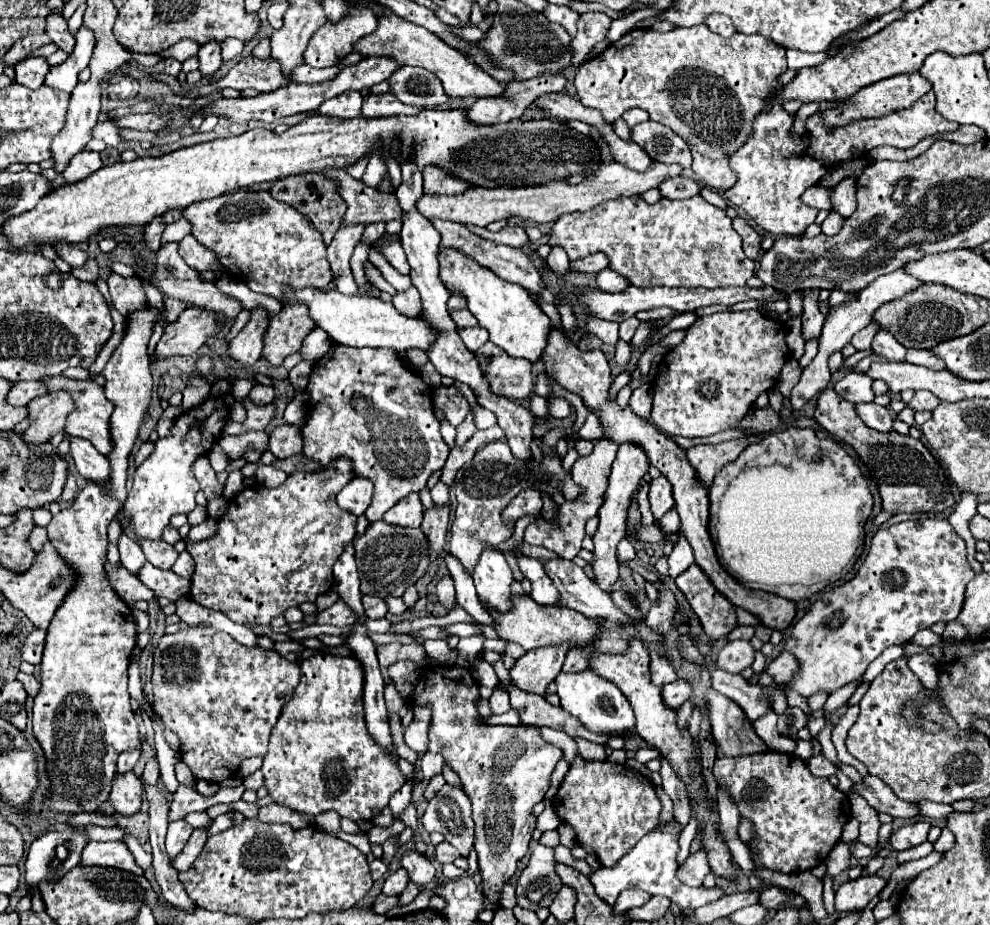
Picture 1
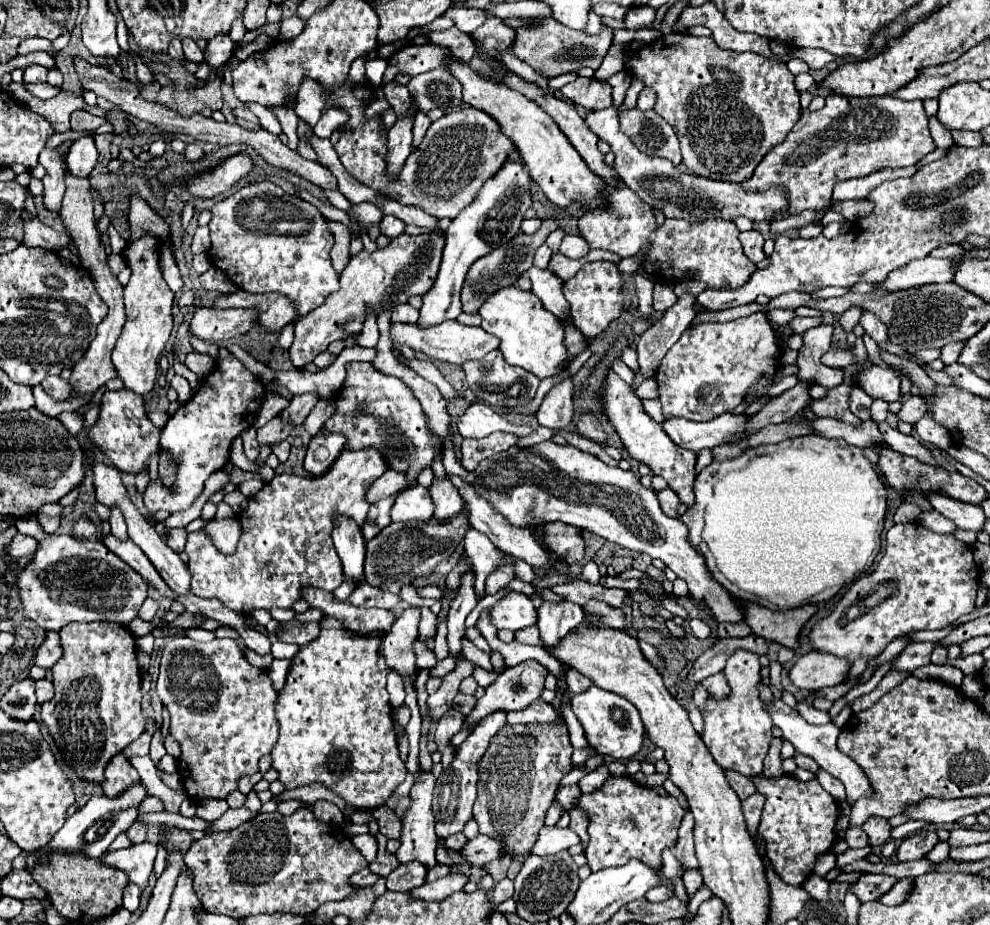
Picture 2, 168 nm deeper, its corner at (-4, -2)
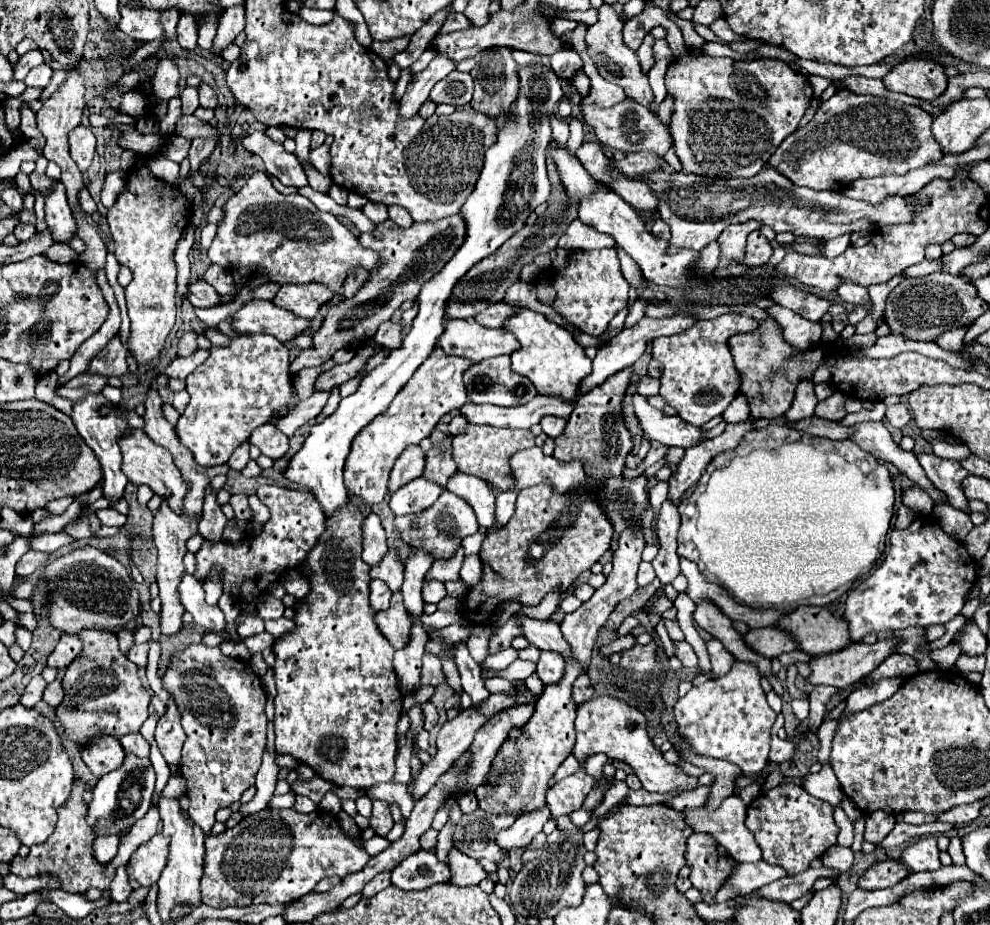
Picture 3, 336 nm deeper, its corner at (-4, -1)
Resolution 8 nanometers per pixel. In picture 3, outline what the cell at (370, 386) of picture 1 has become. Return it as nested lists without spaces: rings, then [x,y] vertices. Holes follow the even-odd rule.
[[[368,515],[362,529],[364,529],[364,551],[362,551],[362,559],[370,567],[374,567],[374,565],[378,565],[382,561],[382,557],[388,551],[386,533],[382,529],[382,523],[380,523],[380,517],[378,515]]]

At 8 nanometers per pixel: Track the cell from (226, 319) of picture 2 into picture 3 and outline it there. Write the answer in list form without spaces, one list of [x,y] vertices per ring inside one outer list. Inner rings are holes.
[[[254,299],[244,303],[242,309],[234,315],[232,327],[238,333],[274,335],[278,341],[286,343],[310,329],[312,321],[298,317],[286,309],[280,309],[272,301]]]

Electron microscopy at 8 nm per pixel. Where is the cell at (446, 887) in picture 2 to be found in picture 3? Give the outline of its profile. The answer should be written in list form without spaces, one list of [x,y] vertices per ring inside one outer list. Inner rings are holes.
[[[453,848],[448,851],[448,865],[450,869],[454,869],[454,881],[450,881],[452,885],[460,885],[460,887],[478,885],[482,879],[488,877],[488,873],[478,861],[466,857],[458,849]]]

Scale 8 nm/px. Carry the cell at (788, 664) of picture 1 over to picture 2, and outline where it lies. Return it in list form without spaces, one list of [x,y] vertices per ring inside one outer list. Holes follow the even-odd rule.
[[[808,652],[794,662],[788,678],[794,686],[812,692],[824,686],[840,684],[846,678],[848,670],[850,666],[846,666],[842,658],[834,658],[832,654],[822,652]]]

